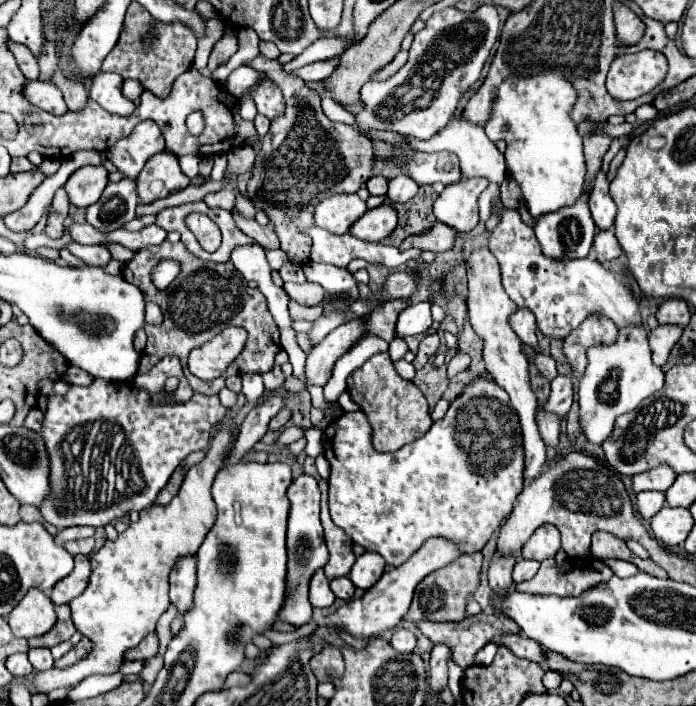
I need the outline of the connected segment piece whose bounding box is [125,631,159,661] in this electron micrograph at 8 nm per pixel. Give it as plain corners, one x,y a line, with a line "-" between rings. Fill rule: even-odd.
155,631
155,633
149,633
135,649
129,649
125,653
125,661
141,661
147,657
153,657
157,651
159,651
159,637

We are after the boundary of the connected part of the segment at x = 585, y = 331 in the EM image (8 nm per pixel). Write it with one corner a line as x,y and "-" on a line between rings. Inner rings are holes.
593,315
563,341
563,355
577,381
581,381
587,367
587,349
591,345
611,345
615,337
617,327
609,319

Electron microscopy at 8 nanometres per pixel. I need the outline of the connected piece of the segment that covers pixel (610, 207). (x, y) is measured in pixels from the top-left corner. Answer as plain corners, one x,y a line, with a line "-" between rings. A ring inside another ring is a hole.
599,171
599,177
595,177
595,185
589,197
589,207
591,207
593,221
599,229
609,229
613,225
617,207
609,195
609,181
607,181
605,171

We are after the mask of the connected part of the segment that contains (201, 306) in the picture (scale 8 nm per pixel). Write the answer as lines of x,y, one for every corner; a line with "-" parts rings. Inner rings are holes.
163,241
161,245
139,249
135,253
135,257
129,263
125,263
123,267
125,267
123,277
143,291
145,301
157,303
165,315
163,325
159,325
159,327
145,325
147,347
145,347
145,355
141,355
141,363
139,363
139,371
137,371
139,375
143,375
151,367
155,367
165,355
177,355
181,359
185,377
187,377
193,393
217,395
219,389
223,389
225,381
223,379
203,381
203,379
193,377
193,373
187,371
187,357
195,347
201,347
203,343
207,343
215,335
219,335
223,329
233,327
233,325
241,325
249,333
247,345
235,363
237,371
241,375
243,373
263,375
263,373
273,369
275,353
279,353
279,349
281,349
279,329
277,329
277,325
267,309
267,301
265,301
263,293
259,293
259,289
251,289
247,285
247,281
243,281
243,275
233,267
233,263
229,263
229,261
227,263
203,261
203,259
187,253
183,243
171,245
169,241
-
163,259
177,261
181,265
181,273
171,283
171,287
167,287
165,291
159,291
155,287
155,283
151,281
151,273
155,269
155,265

